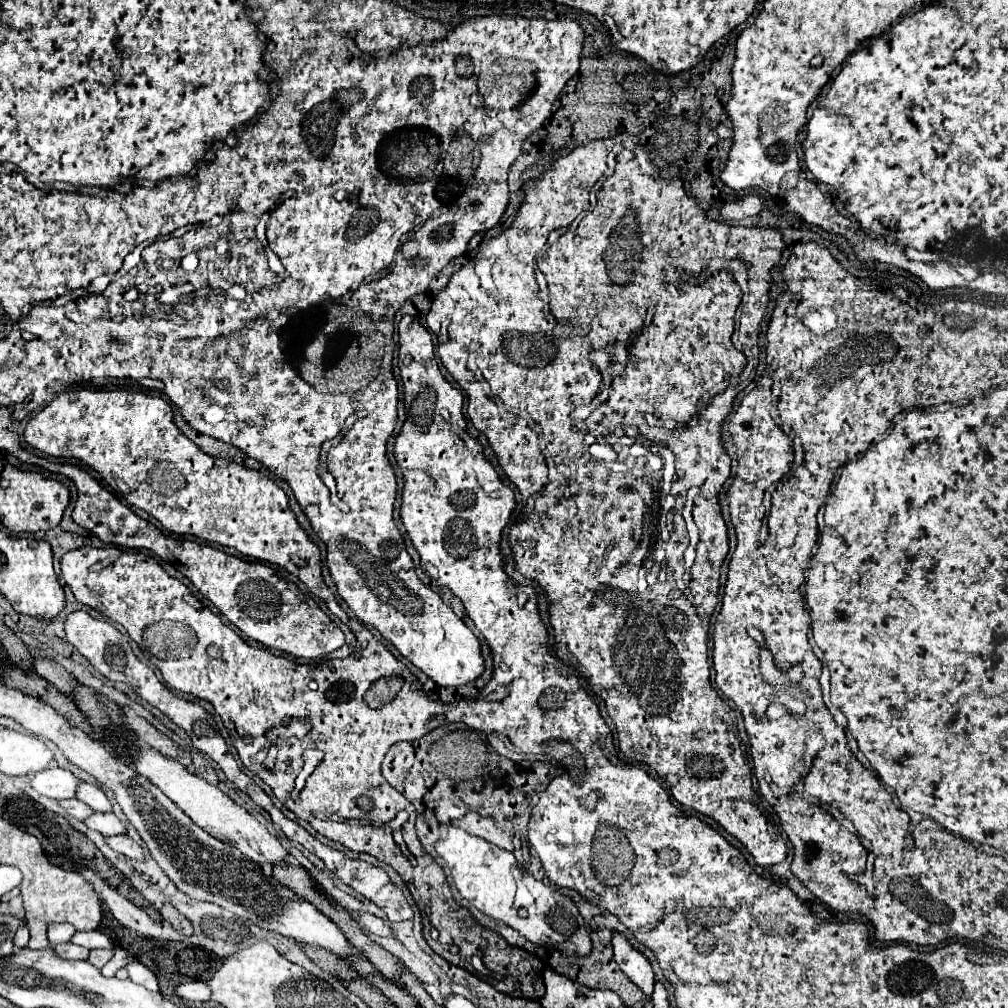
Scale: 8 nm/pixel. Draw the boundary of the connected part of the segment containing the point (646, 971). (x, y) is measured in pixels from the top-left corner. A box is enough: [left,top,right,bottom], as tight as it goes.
[612,933,654,999]

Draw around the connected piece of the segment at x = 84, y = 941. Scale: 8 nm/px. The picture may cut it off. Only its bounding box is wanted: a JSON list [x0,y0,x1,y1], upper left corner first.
[70,931,114,949]

